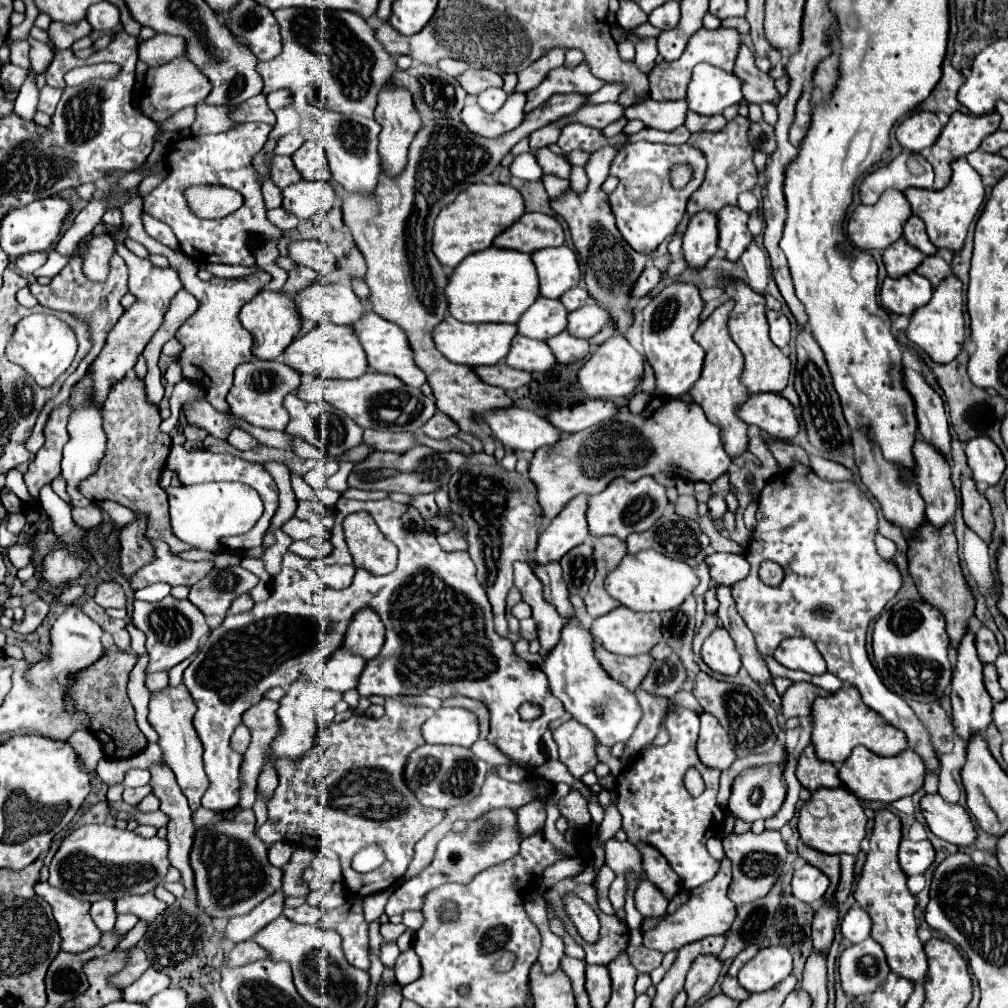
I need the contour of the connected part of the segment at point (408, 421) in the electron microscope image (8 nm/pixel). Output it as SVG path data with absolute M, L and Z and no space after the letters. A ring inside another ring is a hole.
M367 372L355 380L317 378L309 384L301 384L297 396L305 402L325 400L333 408L339 408L347 416L351 416L361 428L375 428L383 432L415 432L435 414L435 402L427 396L423 398L423 392L419 388L411 388L399 378L377 372Z

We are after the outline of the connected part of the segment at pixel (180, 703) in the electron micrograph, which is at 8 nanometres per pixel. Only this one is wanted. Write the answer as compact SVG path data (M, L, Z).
M183 684L171 688L167 686L165 690L157 692L151 696L149 700L149 724L153 726L153 730L159 734L159 746L163 750L163 760L171 766L171 770L175 772L177 776L177 782L183 790L183 794L187 796L189 800L189 806L191 810L199 808L201 806L201 798L207 790L207 774L205 774L205 768L203 768L203 746L201 746L201 740L193 728L193 714L195 714L195 702L193 698L189 696L187 688Z

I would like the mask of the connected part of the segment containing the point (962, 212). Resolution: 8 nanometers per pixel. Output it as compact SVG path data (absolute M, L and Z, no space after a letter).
M965 158L955 160L951 164L951 168L953 168L951 182L943 190L907 188L903 194L909 200L913 214L919 216L925 222L931 242L937 248L951 248L953 252L957 252L957 250L961 250L961 246L963 246L963 242L967 238L969 224L973 222L975 214L979 212L979 206L983 204L985 192L983 192L981 176L977 176L977 170L973 170Z

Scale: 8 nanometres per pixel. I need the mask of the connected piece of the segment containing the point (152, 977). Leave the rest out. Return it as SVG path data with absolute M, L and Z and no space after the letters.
M153 968L145 970L141 974L141 978L137 978L133 984L129 984L123 990L123 1000L125 1002L137 1002L137 1004L147 1004L147 1000L151 996L155 996L157 992L165 990L169 986L169 978Z

